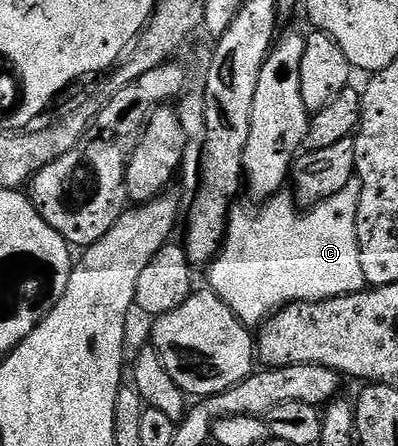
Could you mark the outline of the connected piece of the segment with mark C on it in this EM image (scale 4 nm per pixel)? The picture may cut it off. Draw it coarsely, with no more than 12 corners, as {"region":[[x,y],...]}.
{"region":[[357,190],[229,219],[208,289],[257,328],[366,289]]}

